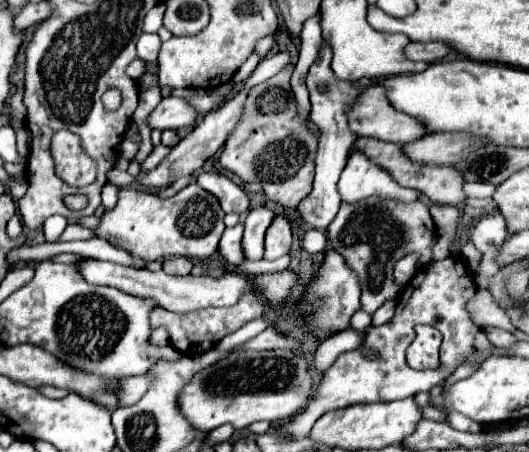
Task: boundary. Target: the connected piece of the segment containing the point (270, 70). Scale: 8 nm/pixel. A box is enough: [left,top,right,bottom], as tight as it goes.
[242,51,292,89]

